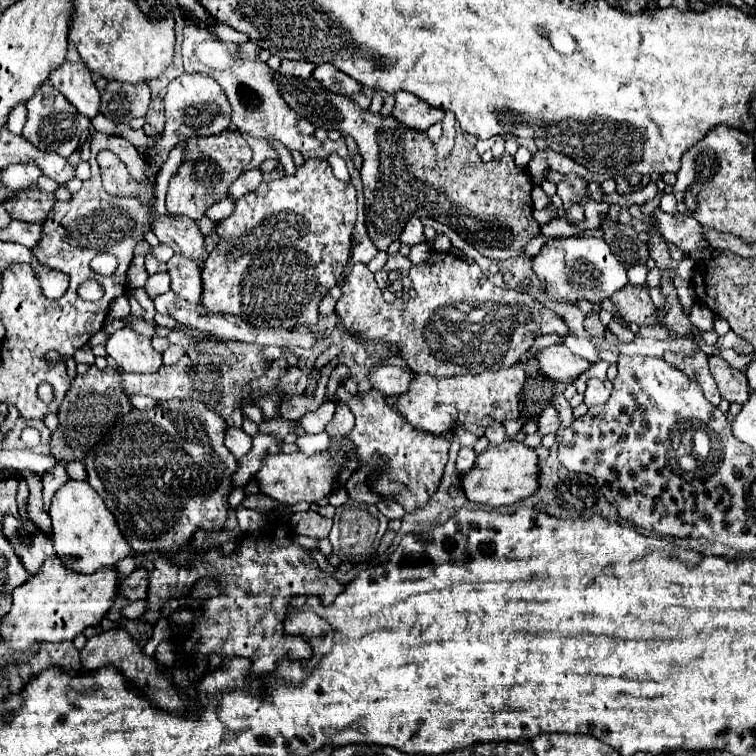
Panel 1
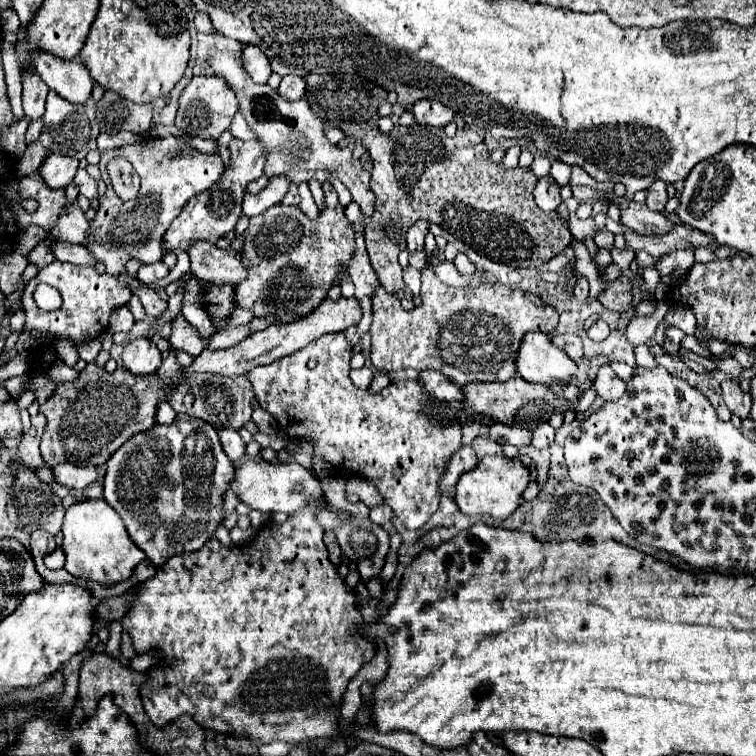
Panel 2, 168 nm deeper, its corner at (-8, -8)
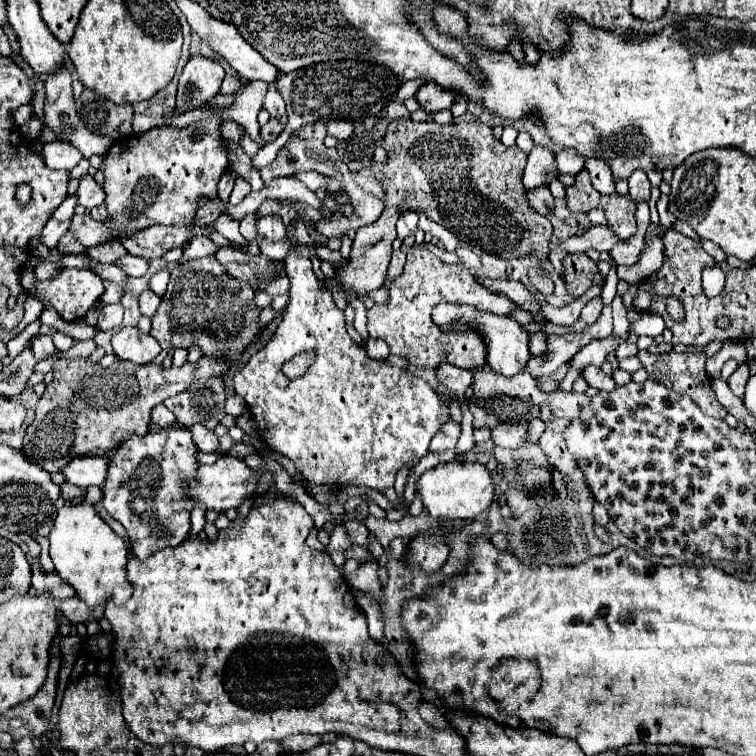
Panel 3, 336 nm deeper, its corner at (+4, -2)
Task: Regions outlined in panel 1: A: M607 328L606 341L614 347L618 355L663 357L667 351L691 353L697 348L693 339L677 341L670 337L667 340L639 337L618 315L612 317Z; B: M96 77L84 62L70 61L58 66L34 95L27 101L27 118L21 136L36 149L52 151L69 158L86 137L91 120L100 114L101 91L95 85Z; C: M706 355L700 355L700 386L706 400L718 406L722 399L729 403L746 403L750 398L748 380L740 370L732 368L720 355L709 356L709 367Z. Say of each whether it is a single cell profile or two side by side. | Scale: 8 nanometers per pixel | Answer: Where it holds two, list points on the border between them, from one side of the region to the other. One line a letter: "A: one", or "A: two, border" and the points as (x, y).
A: two, border (608, 329), (627, 342), (636, 335)
B: two, border (50, 80), (50, 83), (78, 111), (90, 120)
C: two, border (709, 367), (708, 370), (715, 380), (722, 398)

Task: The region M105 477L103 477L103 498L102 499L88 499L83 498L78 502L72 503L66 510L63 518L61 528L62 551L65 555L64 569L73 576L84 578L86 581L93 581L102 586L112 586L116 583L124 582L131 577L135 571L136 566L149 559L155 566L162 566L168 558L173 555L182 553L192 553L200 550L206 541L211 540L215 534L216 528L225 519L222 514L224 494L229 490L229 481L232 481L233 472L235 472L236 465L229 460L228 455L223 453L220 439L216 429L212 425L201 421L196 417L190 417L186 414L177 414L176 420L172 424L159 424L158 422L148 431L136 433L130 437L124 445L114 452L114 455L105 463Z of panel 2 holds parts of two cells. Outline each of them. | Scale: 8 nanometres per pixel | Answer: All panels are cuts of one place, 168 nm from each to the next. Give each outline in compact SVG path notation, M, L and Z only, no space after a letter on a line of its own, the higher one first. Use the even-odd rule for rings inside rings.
M177 414L176 420L172 424L159 424L158 422L148 431L136 433L133 437L130 437L124 445L114 452L114 455L108 459L105 463L105 477L103 477L103 498L107 505L110 505L120 518L126 527L126 532L130 535L130 538L141 551L144 551L146 558L150 560L155 566L162 566L168 558L173 555L182 553L192 553L193 551L200 550L206 541L211 540L211 537L215 534L216 528L225 519L222 514L223 498L224 494L229 490L229 481L232 481L233 472L235 472L236 465L233 461L229 460L228 455L223 453L221 448L220 439L216 429L212 425L201 421L196 417L190 417L186 414Z
M83 498L72 503L66 510L61 528L62 551L65 555L64 569L73 576L93 581L102 586L112 586L131 577L136 566L145 561L141 551L126 532L120 515L107 505L104 498Z

